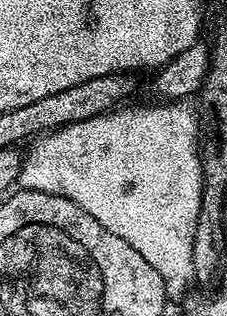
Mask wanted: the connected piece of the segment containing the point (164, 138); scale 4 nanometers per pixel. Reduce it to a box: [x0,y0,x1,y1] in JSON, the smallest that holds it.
[17,100,203,297]

